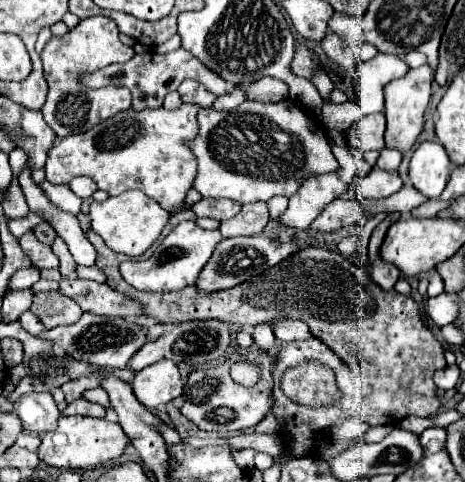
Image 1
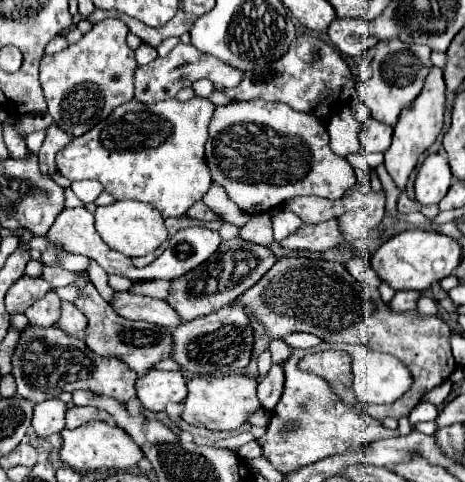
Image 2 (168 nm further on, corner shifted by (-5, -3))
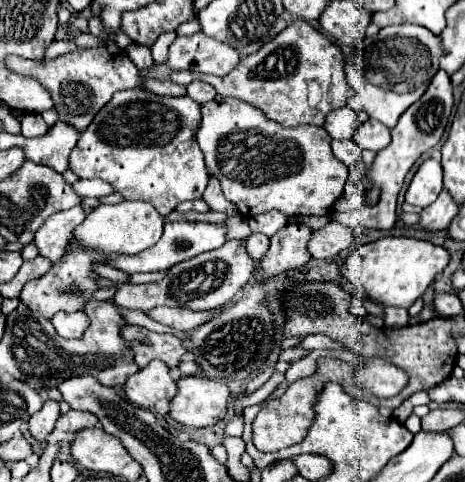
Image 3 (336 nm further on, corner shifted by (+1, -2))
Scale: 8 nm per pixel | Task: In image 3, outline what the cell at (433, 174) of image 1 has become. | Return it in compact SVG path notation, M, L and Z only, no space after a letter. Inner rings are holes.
M426 159L416 171L406 191L406 203L416 207L428 207L442 191L442 167L436 159Z

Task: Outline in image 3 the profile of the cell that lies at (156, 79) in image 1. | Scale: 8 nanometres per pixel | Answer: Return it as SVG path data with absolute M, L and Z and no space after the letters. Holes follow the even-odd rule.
M194 33L190 37L176 37L170 45L168 63L154 65L150 75L156 79L170 79L172 71L190 69L222 77L224 73L230 73L238 61L240 55L230 45L204 37L204 33Z

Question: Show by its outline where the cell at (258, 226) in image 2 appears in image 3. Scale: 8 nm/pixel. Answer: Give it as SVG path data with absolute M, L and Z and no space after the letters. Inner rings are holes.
M252 233L248 239L246 239L246 249L248 249L248 255L254 259L254 261L260 261L262 255L268 251L270 247L270 239L262 233Z

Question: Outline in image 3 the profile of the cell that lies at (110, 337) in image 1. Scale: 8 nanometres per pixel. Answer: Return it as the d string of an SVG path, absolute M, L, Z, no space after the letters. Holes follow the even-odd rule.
M138 325L124 327L124 337L132 345L134 361L142 369L154 359L160 359L170 369L174 369L174 367L178 367L180 357L188 351L186 345L178 337L154 333L154 331L148 331L144 327L138 327Z

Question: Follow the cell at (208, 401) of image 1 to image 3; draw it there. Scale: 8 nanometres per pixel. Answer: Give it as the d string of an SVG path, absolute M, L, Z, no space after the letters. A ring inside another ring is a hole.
M182 377L176 381L176 385L178 385L178 393L170 401L170 411L168 411L168 415L174 421L186 427L208 427L224 419L230 391L222 381L208 379L208 377Z

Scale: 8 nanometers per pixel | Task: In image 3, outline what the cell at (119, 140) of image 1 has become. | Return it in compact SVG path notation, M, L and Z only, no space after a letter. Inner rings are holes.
M142 87L118 91L110 103L100 109L88 129L80 133L78 145L70 155L70 169L82 179L100 177L112 183L114 189L124 195L124 199L148 201L162 215L168 215L178 203L200 199L210 177L204 165L204 155L196 143L196 131L202 117L198 107L200 105L190 97L160 97L144 91Z

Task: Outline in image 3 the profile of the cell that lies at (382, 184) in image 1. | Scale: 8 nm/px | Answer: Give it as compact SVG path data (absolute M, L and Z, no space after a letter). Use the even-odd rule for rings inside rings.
M330 221L326 227L312 233L308 253L314 259L332 259L354 241L354 231L340 223Z

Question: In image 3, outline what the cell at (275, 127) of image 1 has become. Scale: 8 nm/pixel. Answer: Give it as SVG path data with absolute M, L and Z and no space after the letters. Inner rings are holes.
M214 97L202 105L202 123L196 133L198 145L204 153L208 173L222 183L224 197L236 205L240 215L246 219L268 211L280 211L286 217L292 215L328 215L336 199L342 197L344 183L348 179L348 169L336 161L330 141L332 137L322 127L300 125L300 127L280 127L278 123L266 119L260 109L232 99Z

